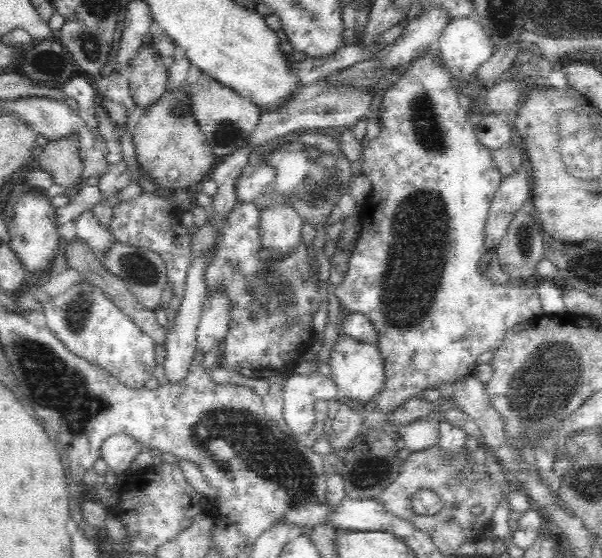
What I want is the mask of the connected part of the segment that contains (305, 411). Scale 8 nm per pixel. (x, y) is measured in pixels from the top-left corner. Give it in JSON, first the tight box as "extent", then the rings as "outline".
{"extent":[283,369,340,440],"outline":[[[302,369],[294,372],[283,382],[284,413],[288,427],[298,438],[306,440],[316,420],[315,406],[329,402],[338,395],[340,392],[330,376],[304,372]]]}

